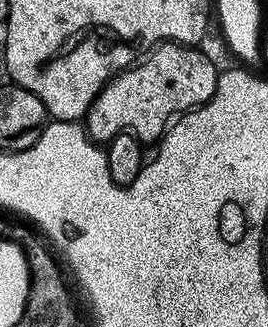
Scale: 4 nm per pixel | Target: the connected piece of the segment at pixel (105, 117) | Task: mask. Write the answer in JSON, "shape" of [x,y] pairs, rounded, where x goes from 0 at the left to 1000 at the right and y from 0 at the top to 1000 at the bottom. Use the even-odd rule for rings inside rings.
{"shape":[[[608,128],[556,171],[560,183],[534,180],[444,220],[351,303],[313,358],[340,428],[403,434],[455,404],[485,404],[522,431],[590,434],[653,361],[784,309],[821,223],[735,144]]]}

